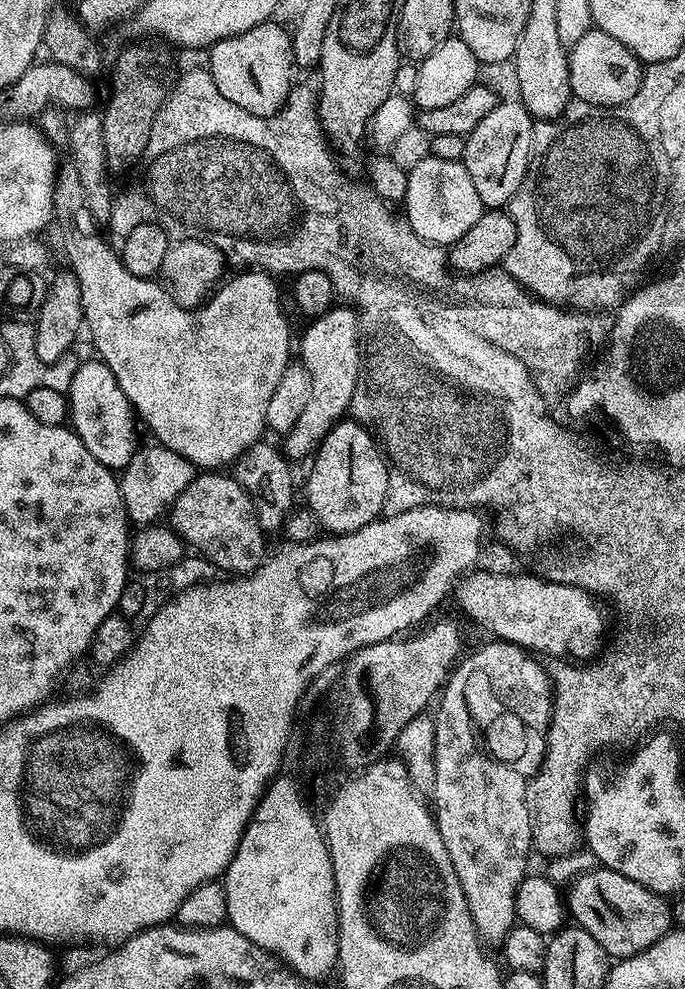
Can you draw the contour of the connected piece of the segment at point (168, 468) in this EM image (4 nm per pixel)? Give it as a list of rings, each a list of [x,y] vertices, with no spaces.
[[[152,442],[149,448],[137,447],[136,453],[118,476],[120,493],[124,499],[124,508],[128,511],[129,521],[136,526],[157,523],[171,509],[178,494],[182,494],[182,490],[190,486],[197,474],[196,465],[164,444]]]

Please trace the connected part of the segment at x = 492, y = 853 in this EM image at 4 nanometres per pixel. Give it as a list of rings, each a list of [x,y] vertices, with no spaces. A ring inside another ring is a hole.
[[[457,674],[449,675],[439,693],[435,708],[436,781],[431,799],[436,800],[436,825],[442,834],[442,842],[446,842],[446,854],[450,854],[450,862],[454,862],[454,874],[458,874],[458,882],[462,882],[462,894],[466,894],[476,933],[480,935],[481,941],[500,942],[517,923],[516,891],[529,871],[528,855],[533,855],[534,852],[532,815],[528,812],[526,780],[514,770],[510,770],[510,766],[506,766],[504,761],[494,760],[485,754],[480,747],[476,732],[469,729],[468,713],[465,712],[464,698],[460,694],[460,677]]]

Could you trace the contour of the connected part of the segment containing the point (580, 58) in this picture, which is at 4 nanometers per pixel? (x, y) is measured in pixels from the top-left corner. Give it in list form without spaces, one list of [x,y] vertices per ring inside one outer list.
[[[595,26],[568,52],[570,86],[575,99],[593,104],[599,108],[613,108],[630,102],[640,89],[642,62],[618,38],[610,38],[602,29]]]

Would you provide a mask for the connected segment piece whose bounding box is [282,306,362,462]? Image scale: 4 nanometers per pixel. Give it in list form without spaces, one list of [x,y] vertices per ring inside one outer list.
[[[333,306],[326,314],[315,317],[312,324],[304,332],[304,337],[300,340],[300,360],[304,363],[304,372],[308,375],[308,380],[312,385],[308,388],[308,397],[304,400],[304,409],[296,416],[296,421],[292,424],[292,429],[288,432],[288,437],[282,443],[282,451],[289,461],[297,462],[305,456],[311,457],[320,443],[326,438],[326,434],[334,425],[339,424],[342,417],[351,409],[352,395],[356,389],[356,384],[360,380],[360,370],[362,367],[362,340],[358,335],[358,323],[355,313],[349,308],[339,308]]]

